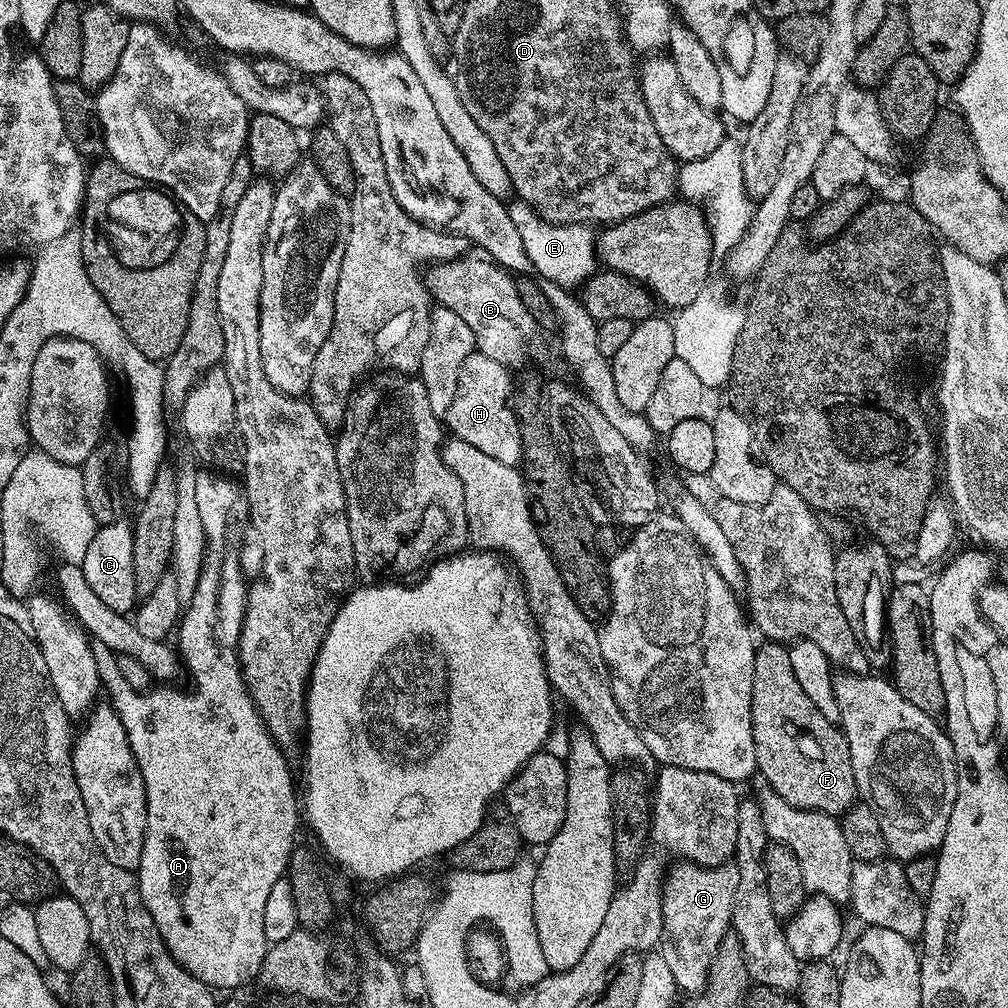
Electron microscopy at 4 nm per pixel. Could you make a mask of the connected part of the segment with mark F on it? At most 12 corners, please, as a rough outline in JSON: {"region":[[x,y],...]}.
{"region":[[780,642],[756,649],[757,773],[839,817],[858,789],[843,731]]}

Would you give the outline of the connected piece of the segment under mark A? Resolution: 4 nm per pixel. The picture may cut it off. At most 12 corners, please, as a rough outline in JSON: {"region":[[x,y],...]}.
{"region":[[190,485],[193,692],[103,691],[146,790],[140,897],[213,990],[260,975],[302,824],[240,673],[248,500]]}

